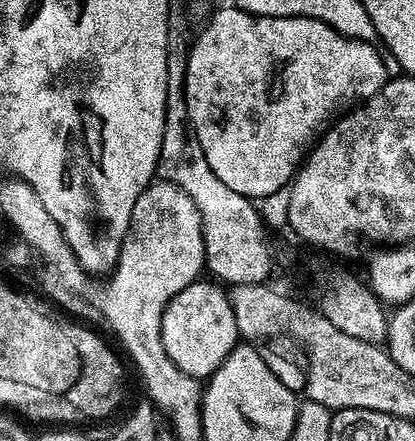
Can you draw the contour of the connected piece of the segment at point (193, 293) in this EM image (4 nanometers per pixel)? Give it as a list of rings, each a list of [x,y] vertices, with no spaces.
[[[200,279],[193,282],[185,291],[173,295],[173,299],[165,307],[161,319],[161,343],[165,345],[165,355],[177,365],[177,367],[190,377],[206,379],[225,363],[225,359],[232,353],[235,346],[240,344],[241,338],[237,319],[233,319],[233,307],[228,290],[222,284],[211,279]]]

